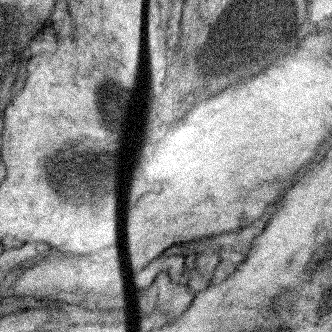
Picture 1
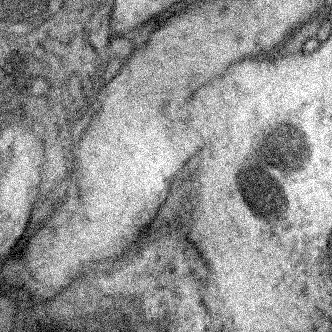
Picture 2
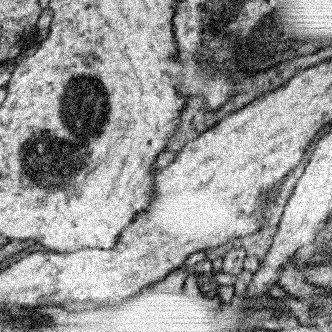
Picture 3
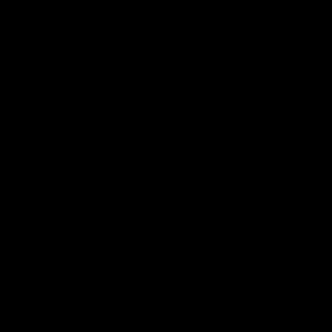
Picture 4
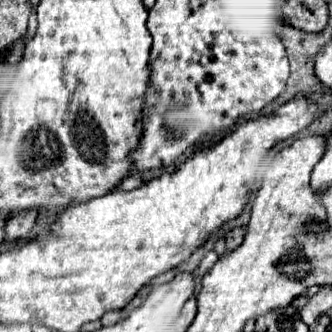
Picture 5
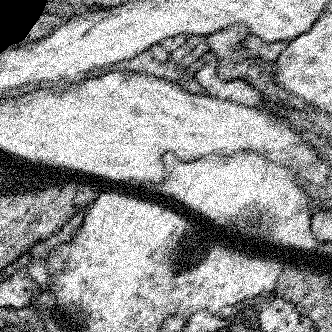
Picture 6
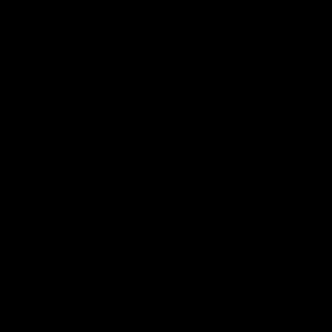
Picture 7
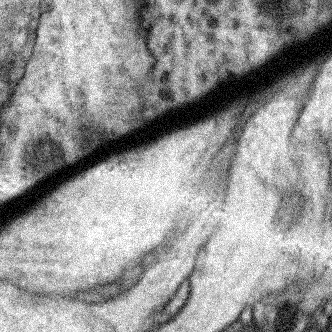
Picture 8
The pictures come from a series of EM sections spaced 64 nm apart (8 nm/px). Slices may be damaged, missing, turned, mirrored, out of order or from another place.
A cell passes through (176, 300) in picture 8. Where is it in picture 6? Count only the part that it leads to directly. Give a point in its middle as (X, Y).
(222, 42)

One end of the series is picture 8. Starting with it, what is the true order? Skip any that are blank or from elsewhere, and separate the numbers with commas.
8, 5, 2, 3, 1, 6

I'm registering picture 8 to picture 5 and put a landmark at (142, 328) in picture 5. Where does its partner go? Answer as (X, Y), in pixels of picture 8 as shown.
(140, 308)

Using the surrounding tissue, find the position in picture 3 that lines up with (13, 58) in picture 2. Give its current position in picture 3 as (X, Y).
(277, 311)

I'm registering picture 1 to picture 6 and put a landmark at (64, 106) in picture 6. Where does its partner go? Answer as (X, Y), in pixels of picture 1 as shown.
(287, 162)

